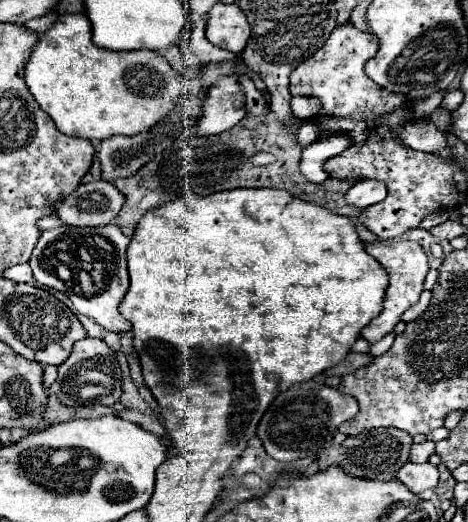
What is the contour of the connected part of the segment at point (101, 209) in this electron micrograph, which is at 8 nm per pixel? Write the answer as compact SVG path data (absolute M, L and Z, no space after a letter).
M95 180L89 184L79 184L67 198L53 204L53 214L65 226L105 226L111 224L125 196L105 180Z

